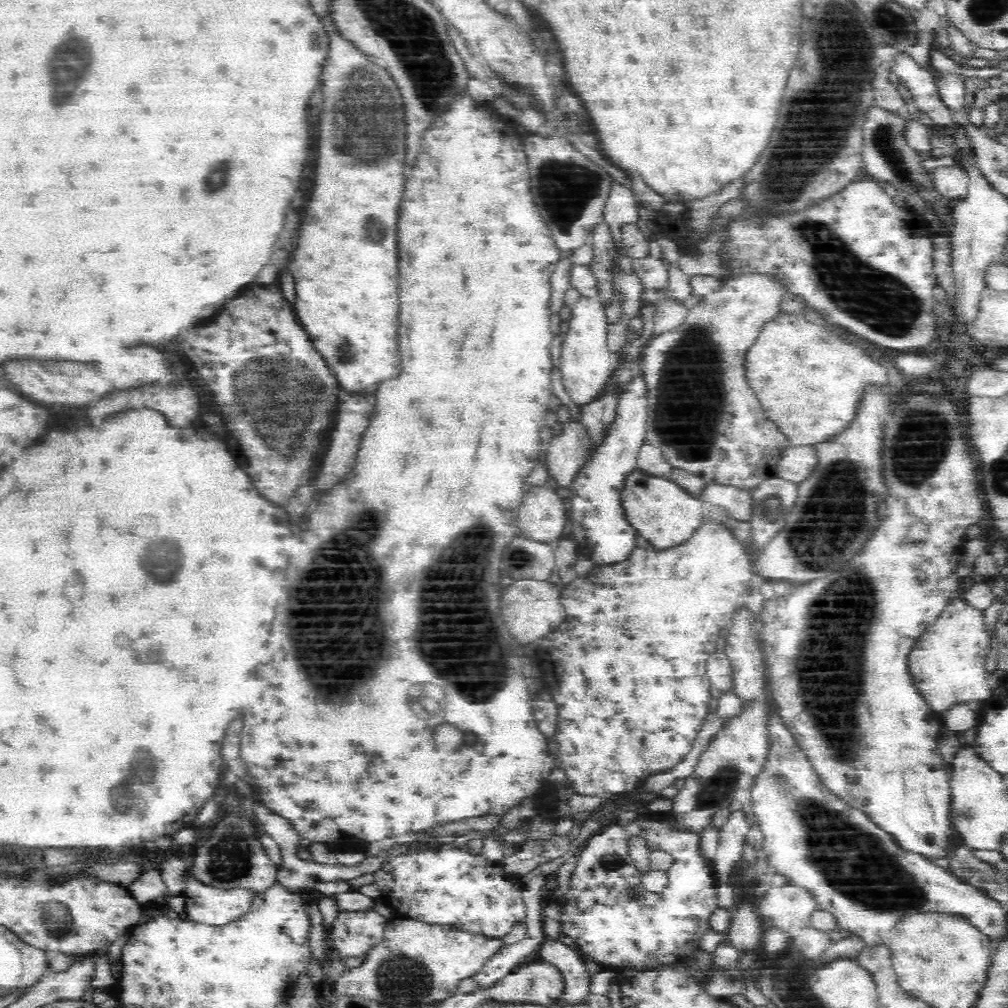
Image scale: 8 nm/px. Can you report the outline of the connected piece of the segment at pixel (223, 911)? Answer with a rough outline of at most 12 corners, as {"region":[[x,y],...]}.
{"region":[[185,879],[180,896],[192,922],[226,926],[249,914],[260,894],[217,890]]}

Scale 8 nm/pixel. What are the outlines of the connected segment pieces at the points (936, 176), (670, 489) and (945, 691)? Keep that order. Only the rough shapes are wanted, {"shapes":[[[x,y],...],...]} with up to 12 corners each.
{"shapes":[[[960,166],[938,168],[930,177],[936,193],[950,202],[968,192]],[[636,471],[621,503],[656,552],[685,544],[705,503]],[[954,599],[918,638],[910,672],[937,711],[985,701],[983,609]]]}

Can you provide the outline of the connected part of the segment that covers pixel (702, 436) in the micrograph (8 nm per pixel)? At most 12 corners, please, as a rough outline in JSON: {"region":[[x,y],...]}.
{"region":[[726,280],[646,342],[645,445],[708,486],[778,478],[793,445],[746,353],[782,314]]}

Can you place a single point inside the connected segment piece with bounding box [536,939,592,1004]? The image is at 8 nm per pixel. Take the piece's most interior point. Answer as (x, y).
(568, 959)

